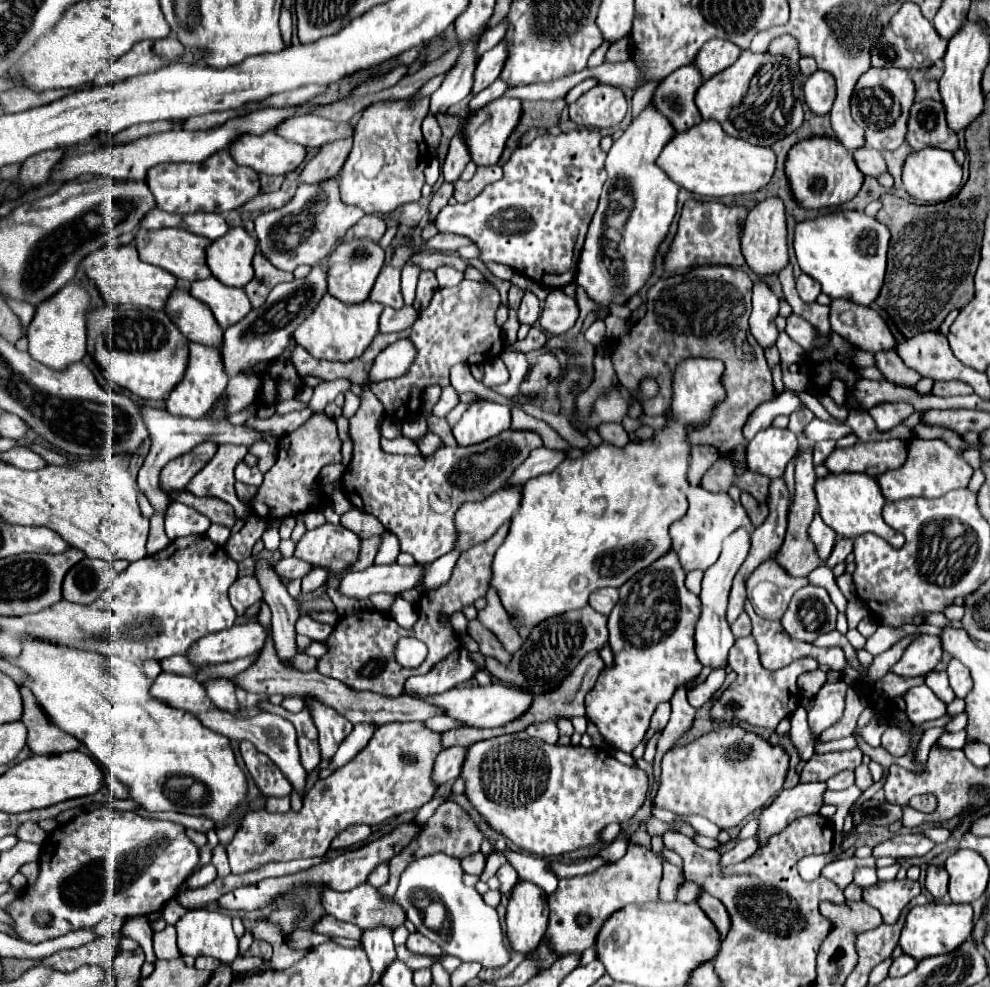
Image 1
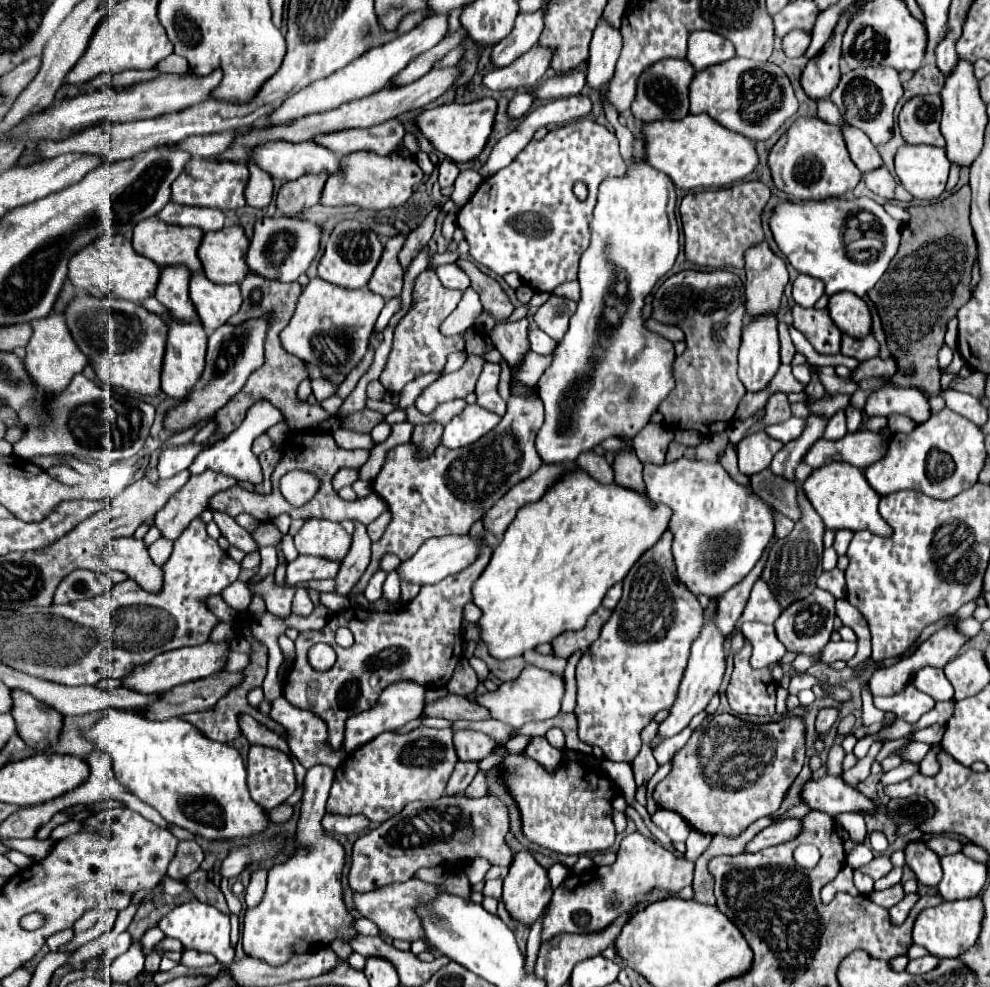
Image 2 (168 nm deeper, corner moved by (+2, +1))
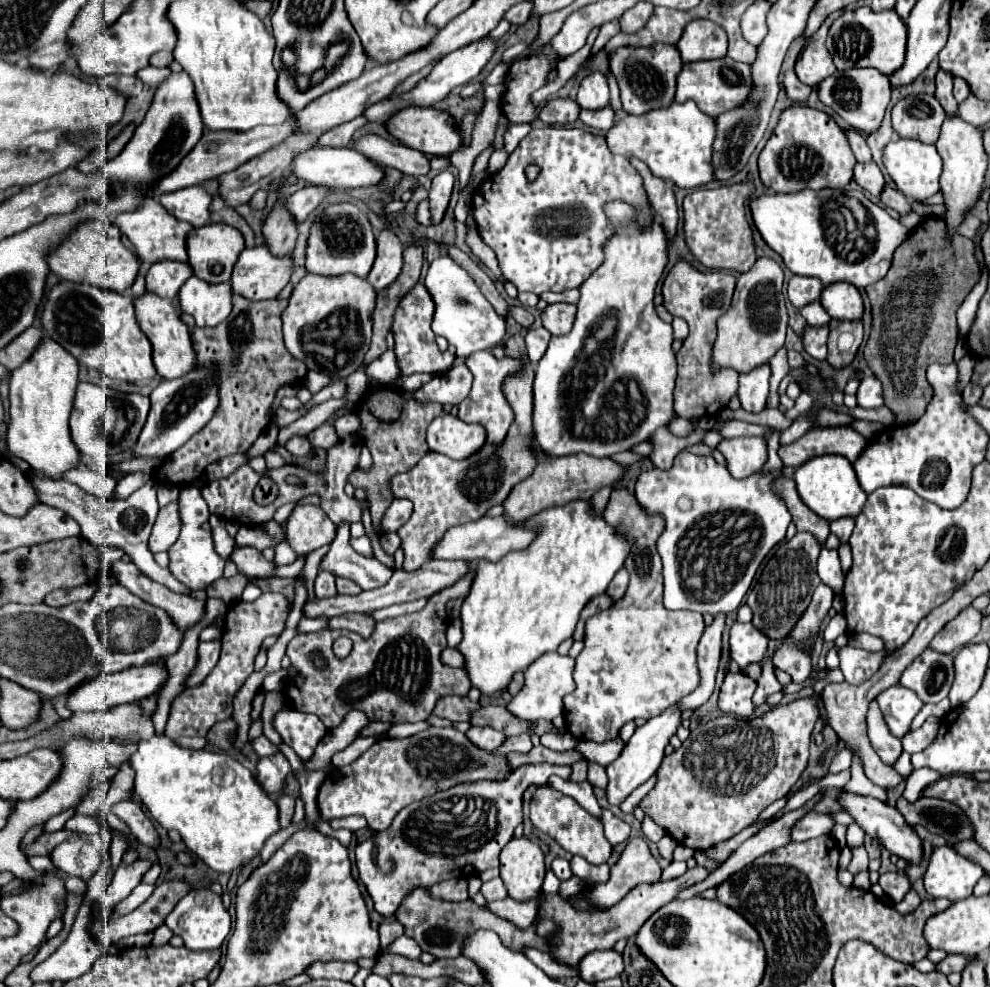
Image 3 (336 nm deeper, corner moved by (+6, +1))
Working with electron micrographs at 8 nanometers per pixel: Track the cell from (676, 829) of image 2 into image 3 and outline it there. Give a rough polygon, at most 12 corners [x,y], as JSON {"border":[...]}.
{"border":[[679,702],[637,728],[605,766],[619,806],[659,770],[681,726]]}

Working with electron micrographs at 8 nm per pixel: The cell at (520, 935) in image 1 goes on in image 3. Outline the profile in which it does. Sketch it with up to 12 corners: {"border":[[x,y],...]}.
{"border":[[525,836],[501,852],[501,880],[513,900],[537,898],[541,848]]}

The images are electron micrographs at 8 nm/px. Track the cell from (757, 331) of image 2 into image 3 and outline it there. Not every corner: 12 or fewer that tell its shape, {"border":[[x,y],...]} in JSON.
{"border":[[771,366],[739,374],[739,400],[761,412],[769,396]]}

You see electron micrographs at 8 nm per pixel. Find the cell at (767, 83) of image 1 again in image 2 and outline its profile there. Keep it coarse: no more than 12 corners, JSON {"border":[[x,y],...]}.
{"border":[[747,58],[709,66],[689,86],[705,112],[767,140],[797,112],[785,72]]}

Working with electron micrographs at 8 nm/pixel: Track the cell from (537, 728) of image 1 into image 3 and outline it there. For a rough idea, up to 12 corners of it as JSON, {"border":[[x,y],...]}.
{"border":[[521,764],[405,806],[355,848],[389,918],[413,886],[497,868],[523,790],[571,766]]}

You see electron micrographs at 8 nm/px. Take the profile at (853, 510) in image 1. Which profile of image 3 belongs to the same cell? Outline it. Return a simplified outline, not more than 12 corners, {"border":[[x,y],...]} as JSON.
{"border":[[817,456],[795,470],[801,500],[829,522],[867,502],[851,462]]}

